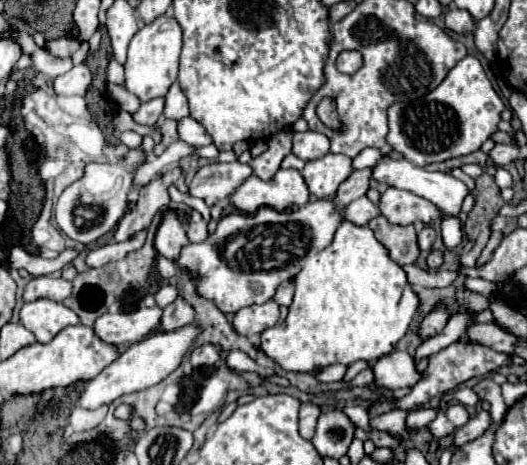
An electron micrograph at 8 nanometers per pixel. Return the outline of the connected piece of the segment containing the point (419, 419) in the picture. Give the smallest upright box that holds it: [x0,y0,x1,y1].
[406,407,438,431]

